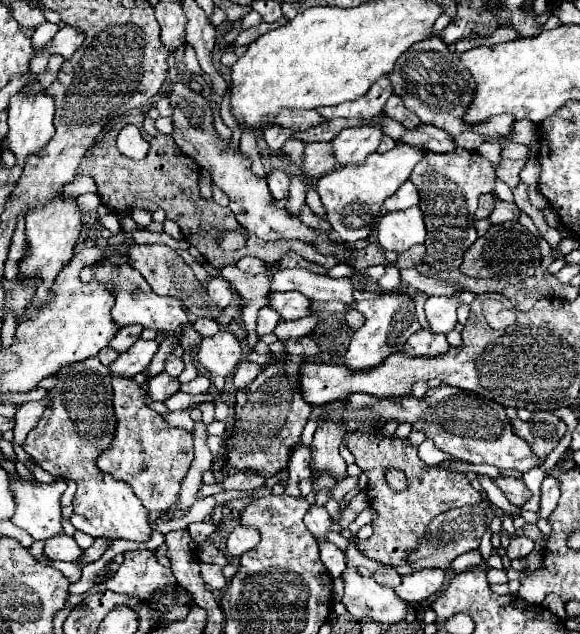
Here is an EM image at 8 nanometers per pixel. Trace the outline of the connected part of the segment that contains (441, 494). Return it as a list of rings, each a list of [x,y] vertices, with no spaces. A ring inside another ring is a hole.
[[[378,431],[366,433],[352,433],[348,437],[348,447],[356,457],[356,465],[368,475],[366,493],[370,495],[370,505],[376,509],[378,517],[372,523],[374,535],[362,543],[362,551],[366,557],[376,559],[384,565],[406,565],[408,555],[418,547],[422,539],[422,531],[426,525],[444,511],[462,505],[474,505],[480,501],[480,493],[466,481],[466,475],[444,471],[440,467],[428,467],[420,461],[416,447],[410,447],[404,439],[390,437],[390,439],[376,439]],[[386,469],[402,469],[406,475],[408,487],[402,493],[394,493],[390,485],[386,485]]]

